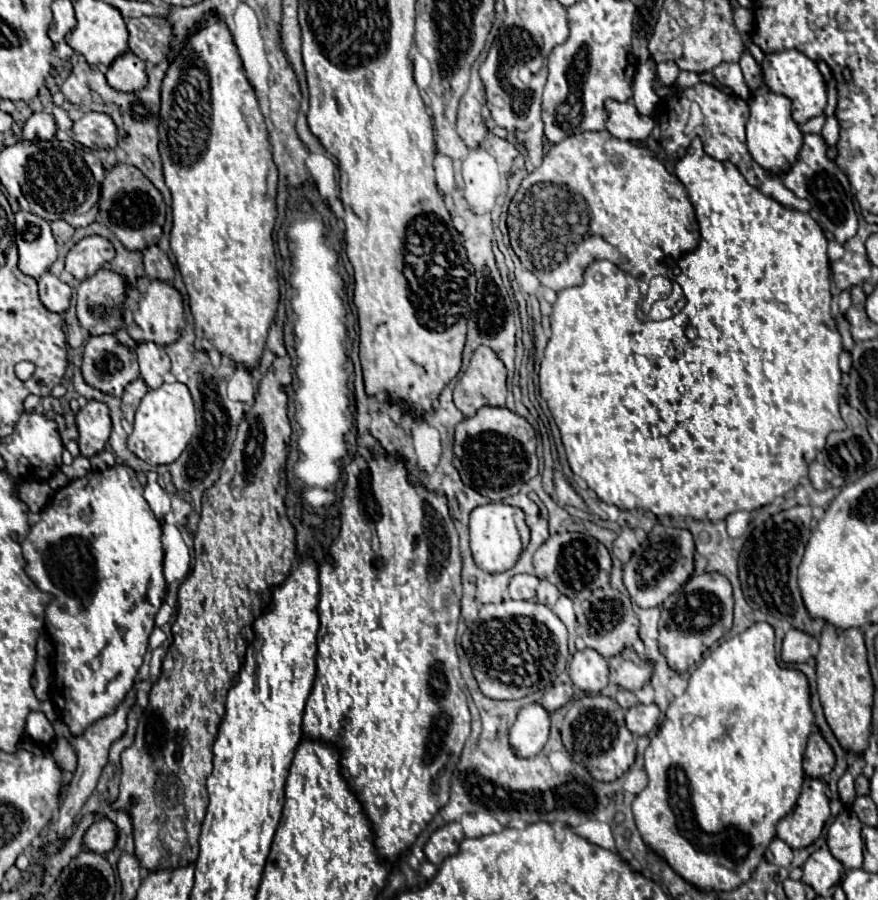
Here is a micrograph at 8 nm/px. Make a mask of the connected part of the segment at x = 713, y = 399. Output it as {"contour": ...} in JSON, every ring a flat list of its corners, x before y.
{"contour":[[699,137,691,141,687,155,681,161,677,161,675,175,685,185,689,201,695,207,701,241,695,251,685,253,675,261,667,275,671,281,677,281,673,283,671,295,667,299,655,301,647,315,647,319,651,321,666,320,661,323,640,321,637,307,641,295,647,295,647,287,643,285,639,293,637,281,631,273,625,273,611,261,593,261,585,269,581,285,555,291,557,300,552,308,553,313,550,314,553,335,545,347,545,355,539,369,539,393,543,399,547,399,549,411,561,431,573,473,581,477,587,483,587,487,597,493,601,501,605,501,607,505,615,505,619,509,651,511,657,517,667,515,693,517,697,521,721,521,735,511,753,511,763,505,769,505,777,497,783,497,787,491,795,489,799,485,799,479,807,475,809,464,816,459,818,452,823,451,823,439,831,431,845,429,845,423,839,415,839,353,843,351,843,343,829,307,831,269,827,259,827,239,823,235,823,229,813,221,813,217,809,213,787,209,775,199,763,195,757,187,751,187,735,165,731,165,729,161,717,161,709,157,703,151,703,143]]}

